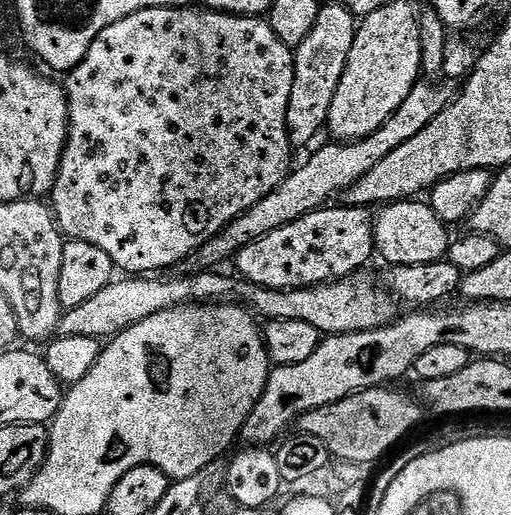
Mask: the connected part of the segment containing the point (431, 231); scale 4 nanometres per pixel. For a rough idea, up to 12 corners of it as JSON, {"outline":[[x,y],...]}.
{"outline":[[418,198],[385,205],[376,252],[387,265],[449,253],[451,229]]}

